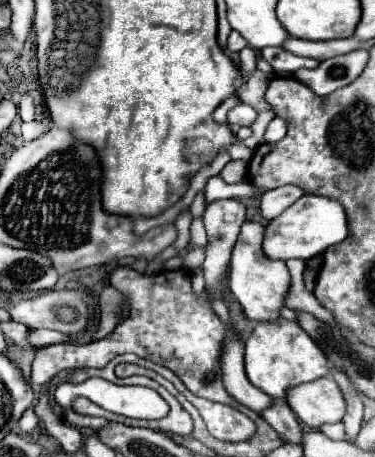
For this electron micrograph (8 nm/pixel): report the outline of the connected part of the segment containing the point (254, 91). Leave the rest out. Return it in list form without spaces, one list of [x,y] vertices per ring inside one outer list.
[[[255,71],[251,73],[251,77],[247,81],[239,79],[239,87],[237,87],[237,97],[243,101],[243,103],[249,103],[251,107],[255,107],[257,111],[259,109],[269,109],[269,105],[265,103],[265,87],[269,85],[267,79],[271,79],[271,75],[267,73],[261,73],[261,71]]]

